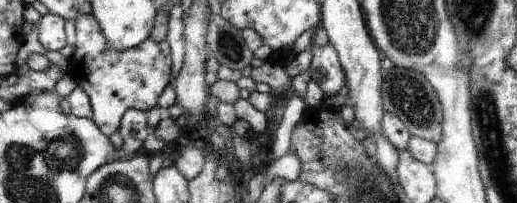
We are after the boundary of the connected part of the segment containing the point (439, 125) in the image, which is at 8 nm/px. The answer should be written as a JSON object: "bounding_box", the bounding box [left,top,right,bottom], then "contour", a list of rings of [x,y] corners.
{"bounding_box":[381,66,444,143],"contour":[[[397,66],[383,71],[381,100],[383,100],[384,110],[396,114],[405,123],[413,137],[437,143],[443,138],[444,115],[440,97],[437,96],[428,78],[420,72]]]}

